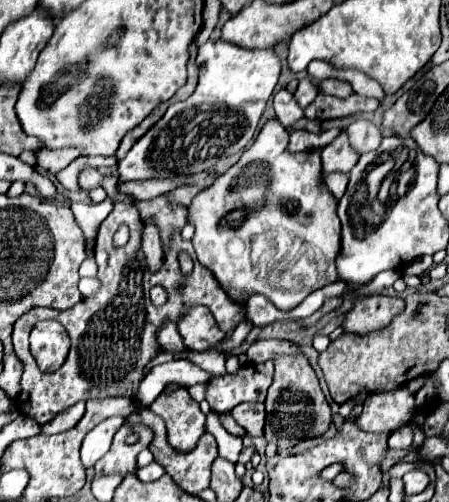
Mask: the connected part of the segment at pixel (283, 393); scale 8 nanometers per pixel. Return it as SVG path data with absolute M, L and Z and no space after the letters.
M273 356L275 376L269 386L269 394L265 400L267 424L265 424L265 440L275 442L279 450L293 448L299 440L317 438L327 432L333 422L331 406L325 394L319 388L319 380L305 356Z

